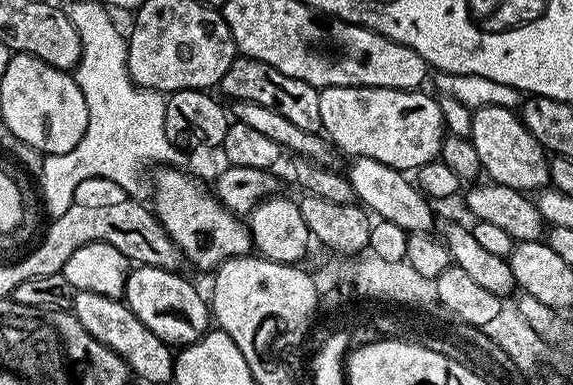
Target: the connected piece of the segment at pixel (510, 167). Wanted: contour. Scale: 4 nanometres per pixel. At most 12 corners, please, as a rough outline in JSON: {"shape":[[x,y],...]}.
{"shape":[[507,107],[474,109],[469,140],[492,184],[549,185],[550,154]]}

